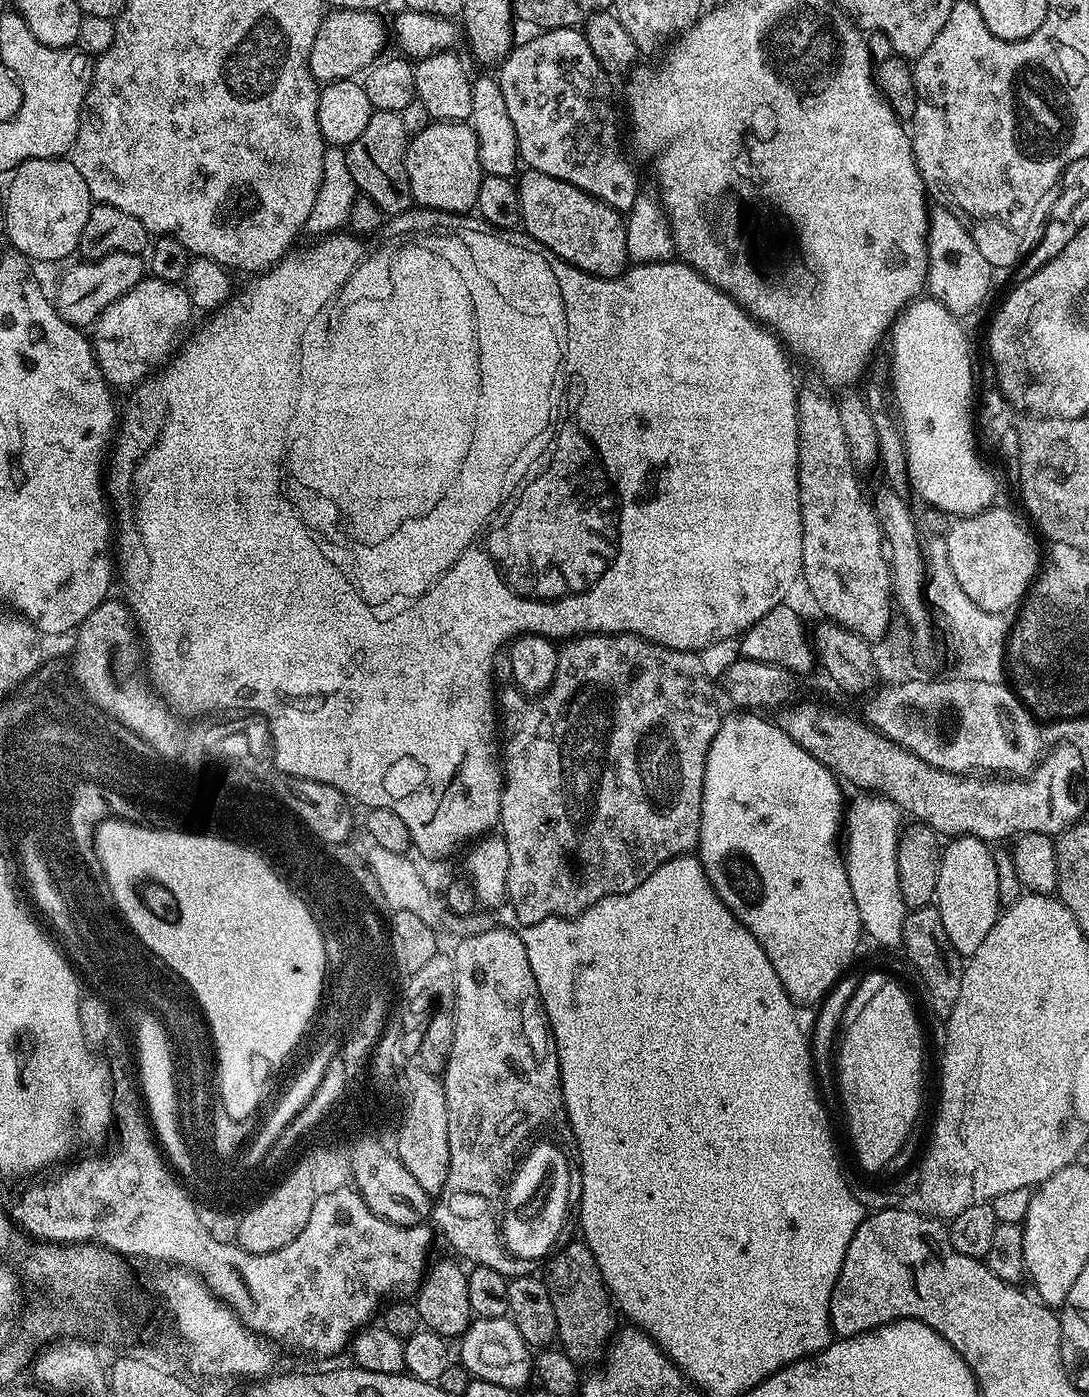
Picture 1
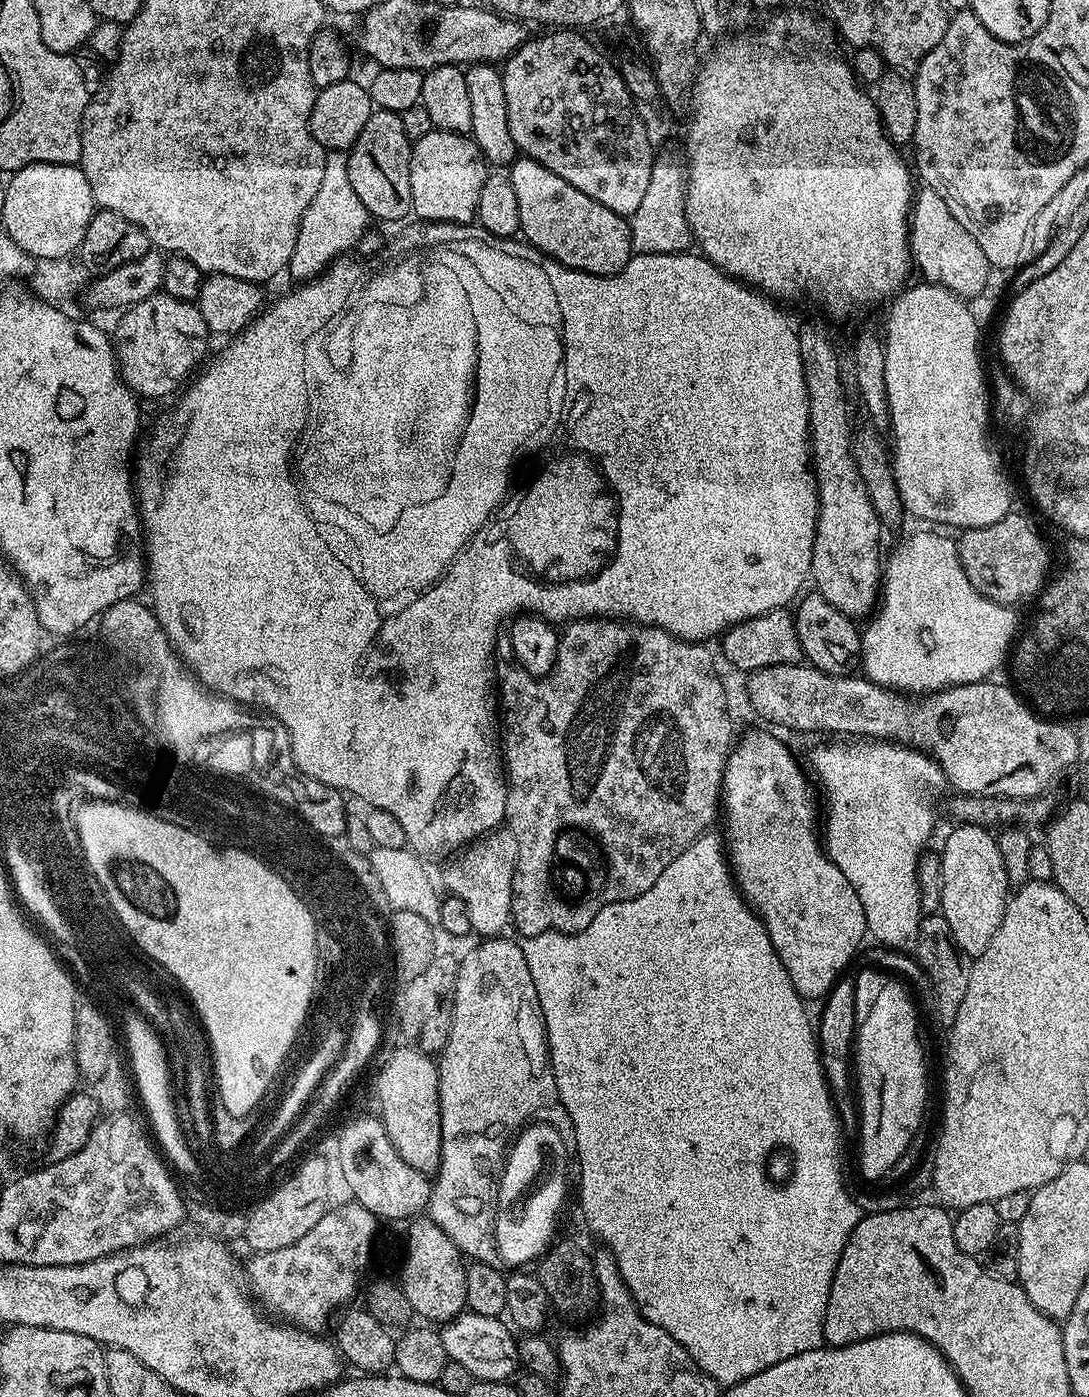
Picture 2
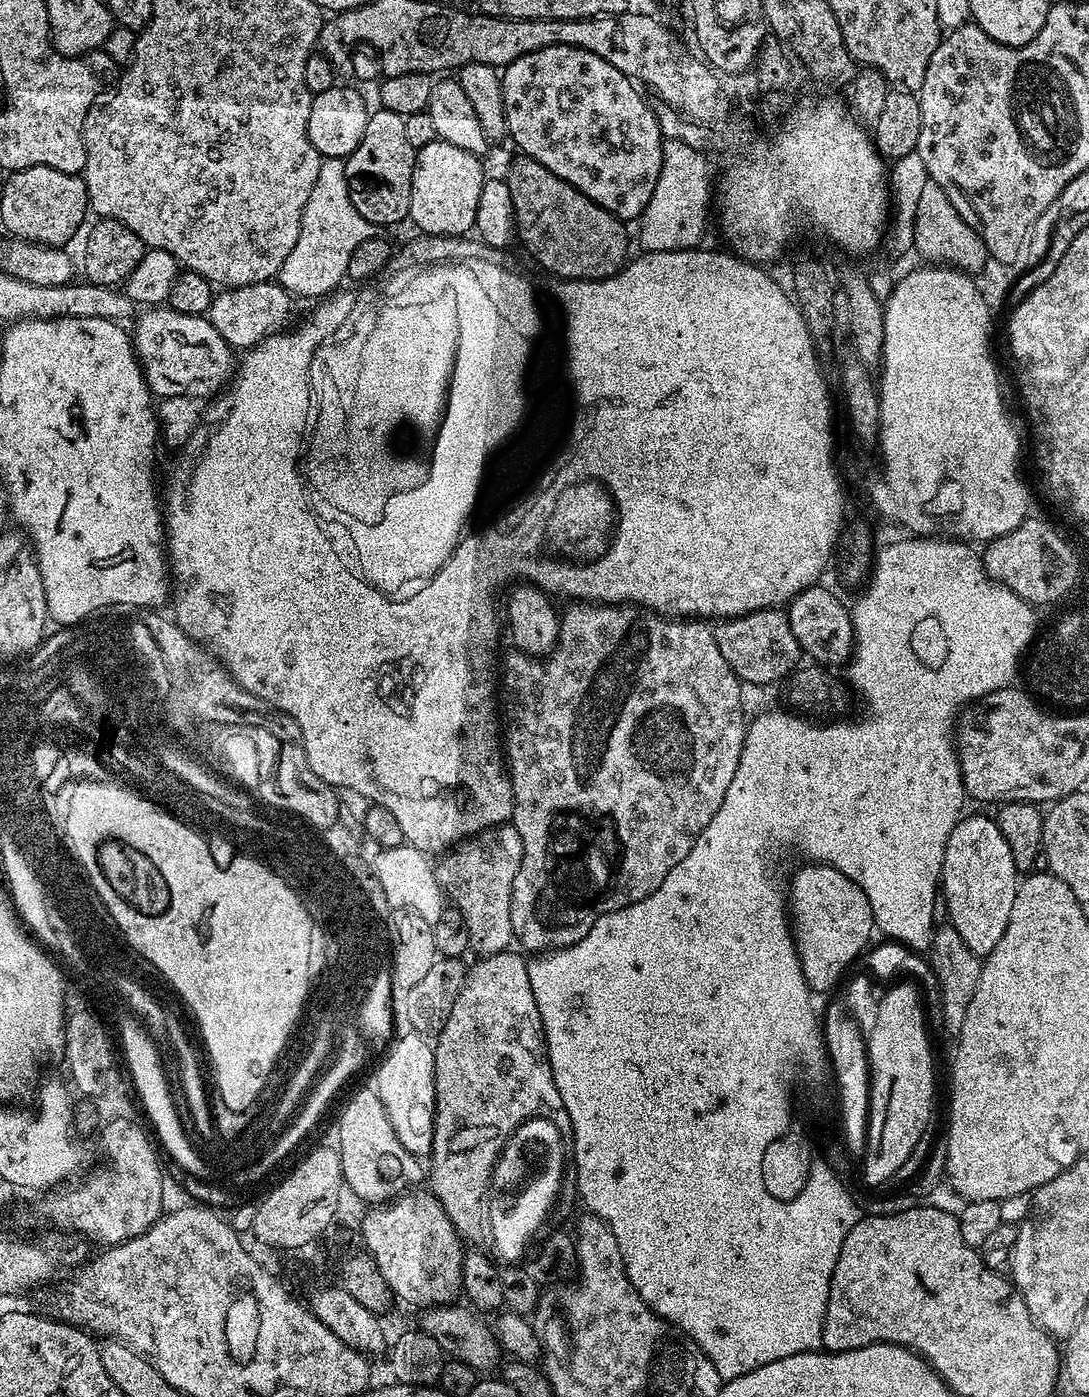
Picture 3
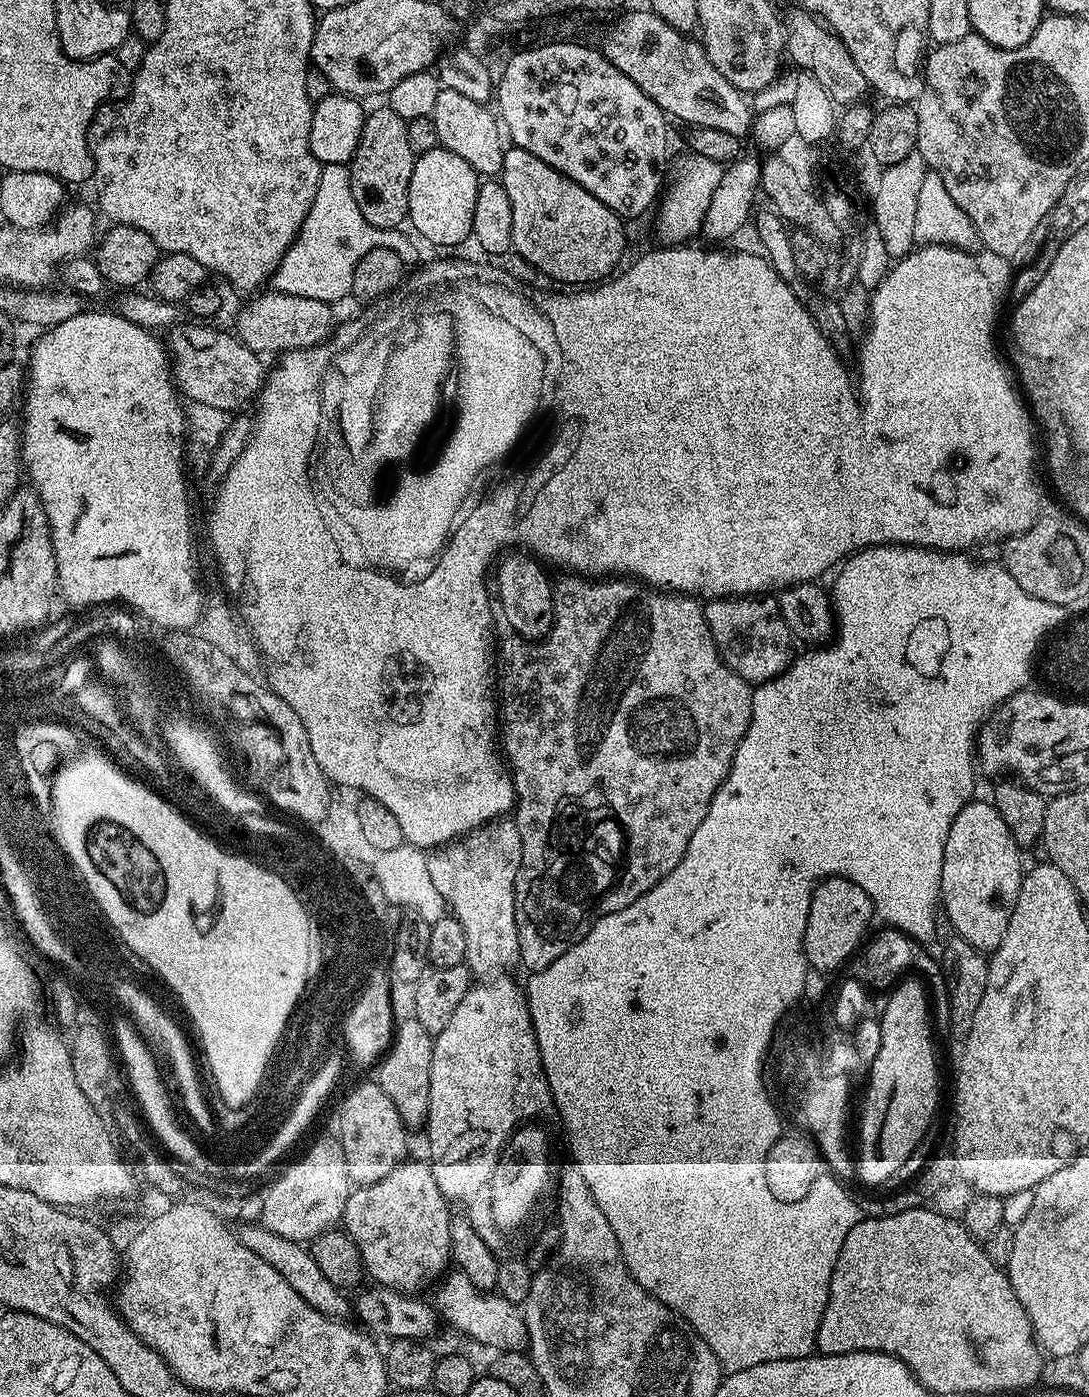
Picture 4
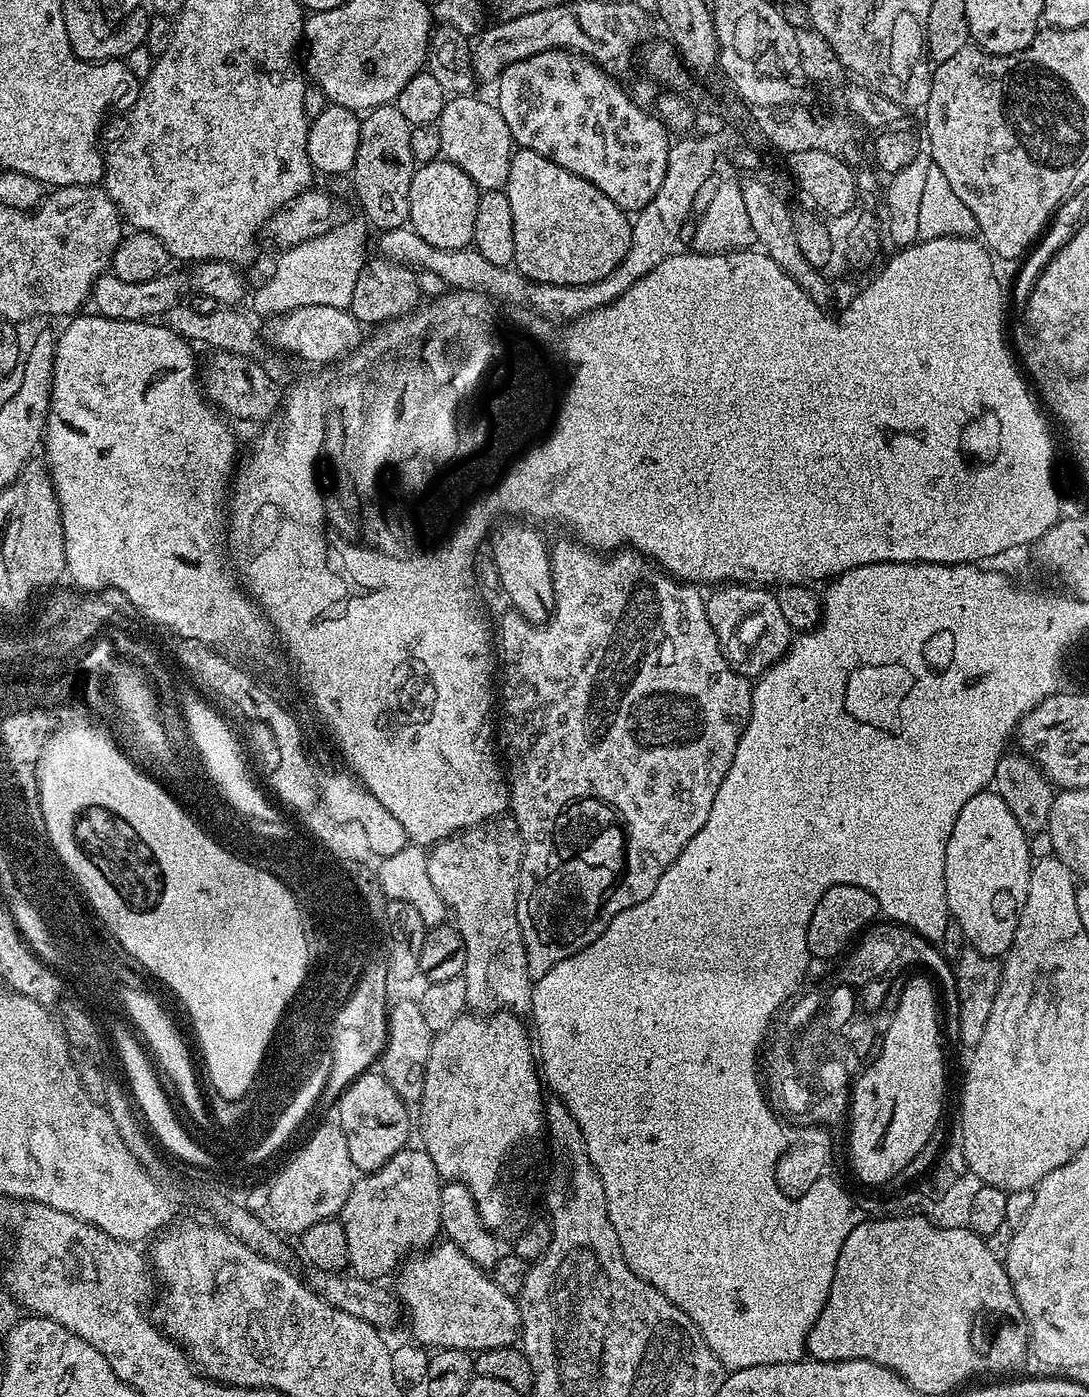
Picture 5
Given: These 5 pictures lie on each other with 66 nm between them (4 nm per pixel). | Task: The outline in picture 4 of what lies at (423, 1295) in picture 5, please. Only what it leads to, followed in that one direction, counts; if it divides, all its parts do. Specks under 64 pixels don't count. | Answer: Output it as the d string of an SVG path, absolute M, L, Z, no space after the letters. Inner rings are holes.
M459 1270L449 1271L435 1288L434 1307L439 1319L443 1323L445 1320L454 1331L461 1332L496 1352L523 1352L528 1348L528 1331L523 1311L506 1297L492 1292L481 1292Z

